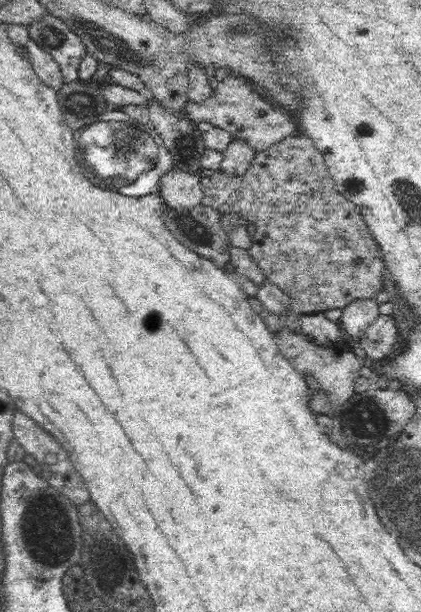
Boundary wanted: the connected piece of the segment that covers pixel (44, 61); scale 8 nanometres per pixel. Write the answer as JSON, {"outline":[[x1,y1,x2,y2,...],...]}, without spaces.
{"outline":[[32,38,27,41,26,48,27,53,30,55,29,62,37,77,49,88,58,91,64,84,59,64,51,57,49,51,44,51,42,46,38,46,38,42,35,42]]}

